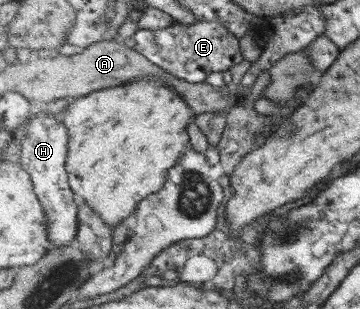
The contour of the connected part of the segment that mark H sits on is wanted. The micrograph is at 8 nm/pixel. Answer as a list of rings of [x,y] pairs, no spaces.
[[[39,113],[39,119],[31,121],[27,134],[22,139],[20,163],[31,175],[34,183],[34,191],[38,193],[38,199],[48,215],[50,227],[48,238],[52,242],[53,249],[68,246],[74,241],[78,229],[78,205],[74,201],[74,193],[68,183],[68,171],[64,167],[68,157],[69,131],[62,120],[54,115]]]

